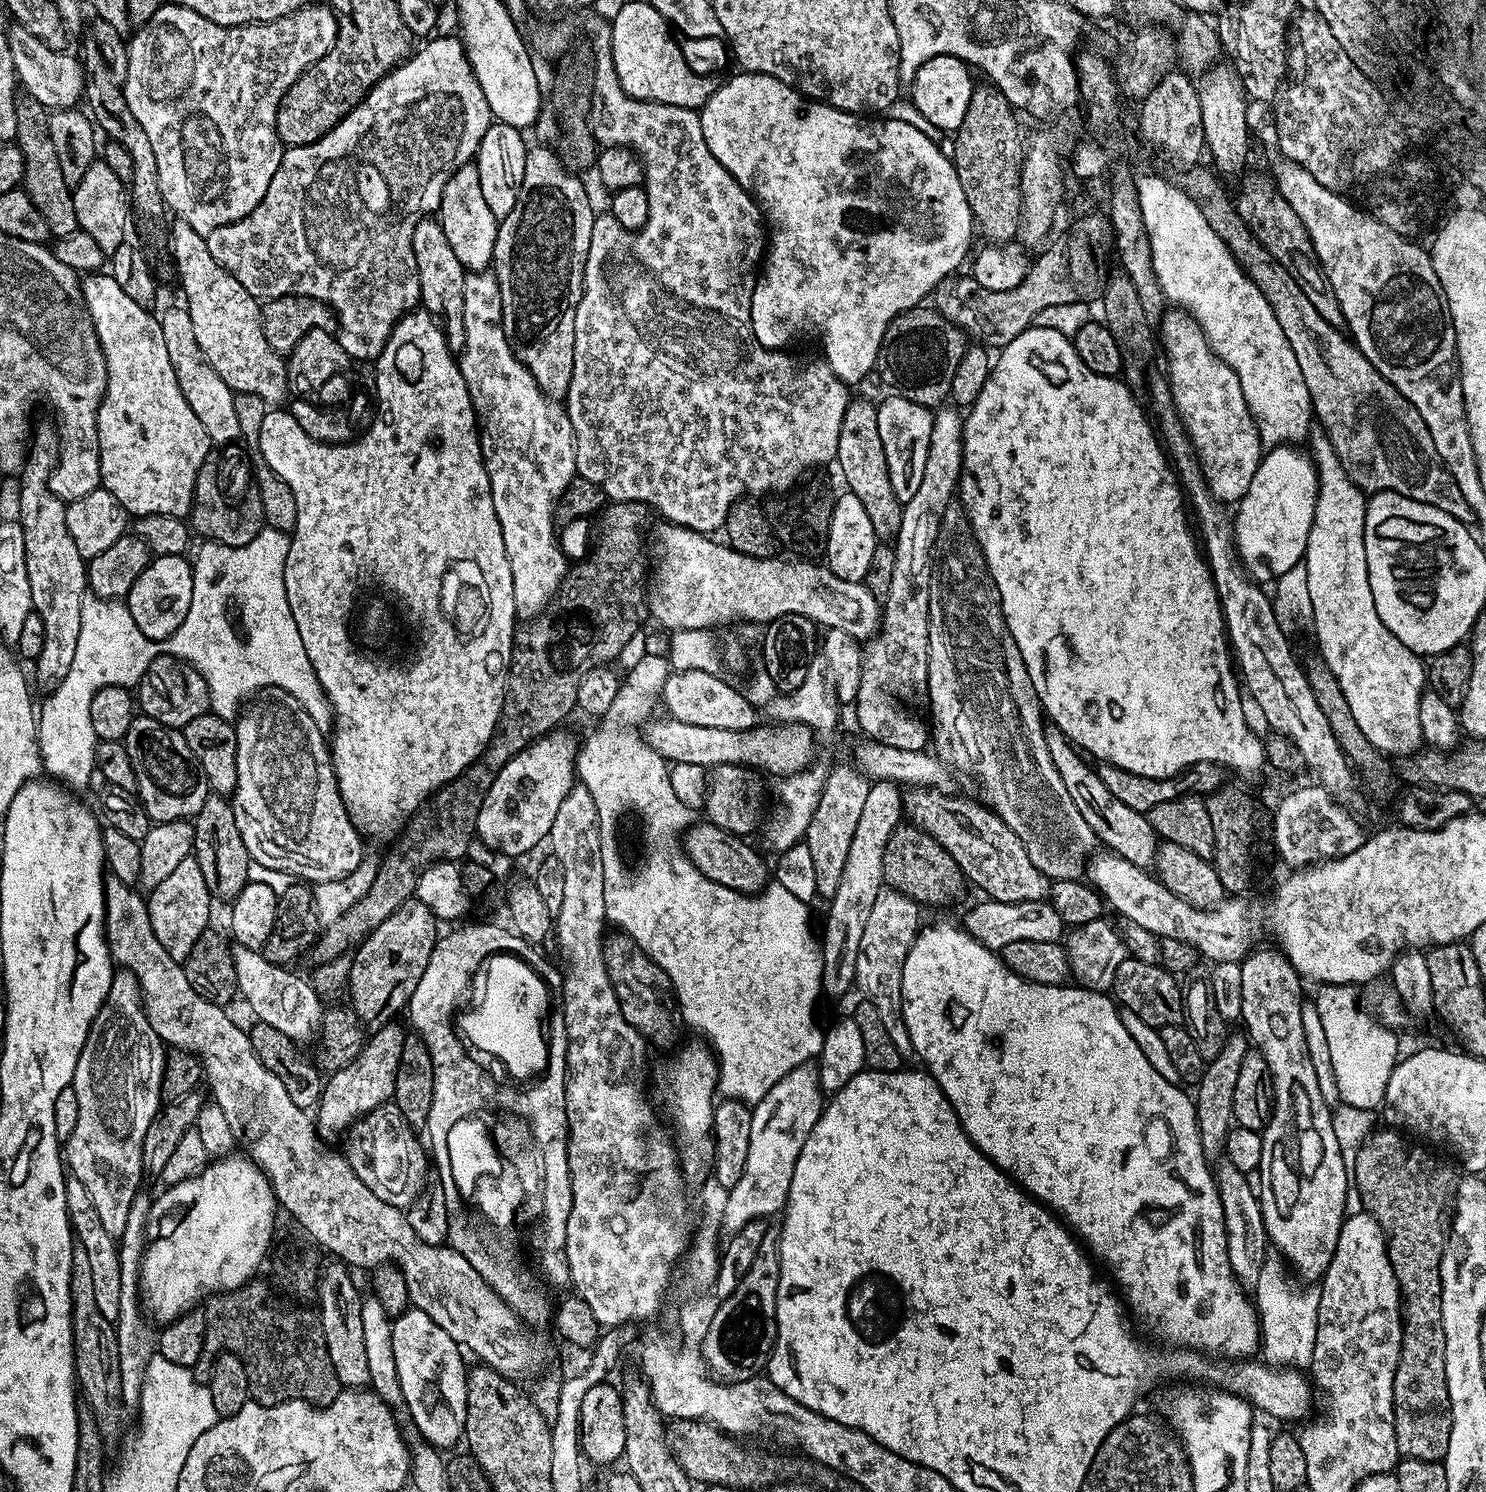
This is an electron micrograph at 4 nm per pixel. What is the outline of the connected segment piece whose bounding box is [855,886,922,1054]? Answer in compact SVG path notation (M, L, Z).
M882 887L878 891L878 898L871 909L870 918L867 919L866 930L863 931L861 945L858 949L857 972L855 987L863 999L869 1000L878 1009L882 1023L898 1046L901 1054L912 1052L910 1034L906 1030L906 1022L902 1010L902 970L910 950L914 946L917 936L922 931L920 924L921 905L916 901L906 898L898 890Z

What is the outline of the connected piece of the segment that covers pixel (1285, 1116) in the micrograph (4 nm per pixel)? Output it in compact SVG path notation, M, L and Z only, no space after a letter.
M1264 948L1261 952L1253 950L1239 961L1242 966L1242 1028L1255 1051L1266 1058L1272 1075L1272 1117L1262 1133L1258 1195L1271 1247L1281 1252L1277 1253L1291 1265L1301 1281L1316 1282L1330 1266L1338 1246L1338 1234L1346 1215L1344 1203L1350 1185L1350 1169L1344 1165L1339 1140L1332 1125L1333 1109L1329 1101L1322 1098L1322 1090L1318 1090L1318 1074L1314 1074L1314 1065L1306 1050L1306 1033L1302 1030L1304 1002L1300 997L1302 977L1283 952L1272 948Z

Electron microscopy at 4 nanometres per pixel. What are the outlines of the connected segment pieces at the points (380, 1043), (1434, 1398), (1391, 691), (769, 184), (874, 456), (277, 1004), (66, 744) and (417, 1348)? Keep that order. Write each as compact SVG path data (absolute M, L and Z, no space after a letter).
M389 1022L383 1028L377 1028L367 1037L366 1043L350 1063L344 1068L337 1068L331 1073L332 1076L323 1081L320 1089L320 1102L314 1109L314 1123L316 1131L321 1141L339 1141L347 1133L348 1129L356 1123L360 1117L378 1106L389 1103L394 1097L394 1082L396 1081L396 1071L402 1062L402 1042L406 1035L405 1029L402 1030L396 1022Z
M1384 1126L1363 1137L1357 1150L1354 1184L1361 1196L1363 1211L1369 1212L1384 1232L1388 1244L1390 1266L1400 1283L1404 1333L1398 1366L1394 1370L1394 1438L1401 1457L1410 1460L1443 1461L1450 1446L1450 1394L1446 1390L1446 1334L1442 1334L1442 1282L1440 1263L1446 1243L1446 1225L1450 1220L1450 1205L1458 1183L1448 1164L1431 1156L1424 1148L1411 1144L1407 1135Z
M1313 427L1311 440L1310 455L1318 474L1318 502L1303 562L1313 606L1310 624L1316 627L1316 644L1320 647L1318 655L1337 678L1367 741L1388 758L1407 758L1423 741L1419 700L1426 689L1426 664L1390 634L1382 618L1378 618L1366 566L1366 494L1346 474L1322 427Z
M743 70L737 73L737 76L729 75L727 77L729 80L717 87L715 94L704 103L699 113L702 122L702 138L706 138L706 146L710 146L710 154L714 154L714 158L718 158L722 166L726 166L731 176L745 190L752 193L760 206L767 231L770 233L770 239L766 244L766 259L763 261L762 271L759 273L750 302L750 322L754 326L754 338L758 338L762 346L773 350L784 350L792 346L788 344L794 343L803 332L810 331L813 324L817 334L820 335L821 342L824 343L823 359L827 360L838 379L849 386L855 386L859 380L866 379L870 374L873 375L882 338L893 318L923 305L936 288L956 272L955 268L964 259L969 259L968 247L972 244L972 232L974 236L970 202L966 202L962 182L958 182L956 165L950 159L949 153L947 156L923 132L925 131L923 127L915 128L908 120L861 118L859 115L832 108L819 100L809 100L789 84L784 84L773 76Z
M849 399L848 409L842 418L842 430L838 438L835 463L840 464L847 491L862 502L868 518L868 526L877 537L895 537L902 521L902 505L890 486L890 466L886 466L886 450L882 450L882 437L878 434L878 407L868 400Z
M236 944L232 949L234 958L234 974L239 995L244 996L255 1019L266 1026L274 1026L274 1030L282 1030L286 1038L297 1042L305 1042L320 1031L322 1015L322 996L313 988L313 981L303 980L291 967L282 964L271 964L263 951Z
M264 526L256 537L242 546L211 542L201 545L192 564L194 598L190 598L190 610L182 626L178 626L178 630L174 630L174 634L167 640L146 638L142 630L138 630L123 599L103 600L101 596L85 595L82 602L82 630L78 630L78 650L74 650L74 662L70 662L66 678L62 678L62 682L49 695L53 696L49 698L48 705L44 709L41 707L38 712L40 759L43 771L49 777L59 778L61 781L69 780L64 782L73 789L84 788L91 782L92 774L94 776L97 771L98 745L94 725L90 722L90 702L94 702L94 694L98 694L98 690L106 686L131 689L139 685L150 662L154 662L154 658L162 654L176 656L195 666L198 674L206 678L206 686L212 699L211 711L223 720L235 721L245 701L256 694L251 692L256 692L259 688L281 688L285 697L295 700L311 714L321 730L333 727L334 717L328 697L324 695L314 674L314 666L310 666L310 658L306 658L306 646L302 646L302 634L298 634L298 622L294 622L294 614L290 614L290 602L286 598L284 571L286 554L290 550L289 533Z
M414 1307L392 1320L392 1341L394 1366L398 1366L406 1412L412 1415L417 1430L425 1436L423 1439L437 1450L461 1443L466 1422L468 1373L460 1357L460 1345L455 1344L430 1314L422 1314L422 1310Z

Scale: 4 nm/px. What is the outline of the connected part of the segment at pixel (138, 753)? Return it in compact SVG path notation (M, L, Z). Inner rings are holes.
M140 714L130 722L130 730L123 743L134 777L137 778L138 799L153 824L166 824L175 820L191 821L202 810L210 789L202 770L197 766L190 746L179 728L171 728L154 718Z

